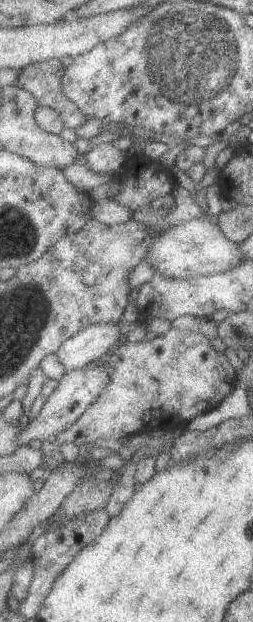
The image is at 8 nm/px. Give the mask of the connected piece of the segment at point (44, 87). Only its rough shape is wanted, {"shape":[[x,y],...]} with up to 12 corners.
{"shape":[[58,59],[20,70],[18,86],[68,129],[89,119],[62,91]]}

